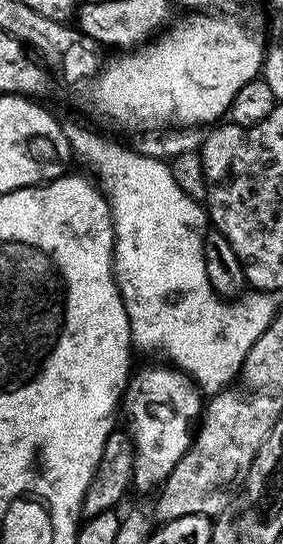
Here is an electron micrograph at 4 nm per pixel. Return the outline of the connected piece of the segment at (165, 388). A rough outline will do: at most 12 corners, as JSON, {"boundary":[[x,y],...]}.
{"boundary":[[175,366],[137,367],[122,401],[132,488],[163,485],[192,445],[202,393]]}

